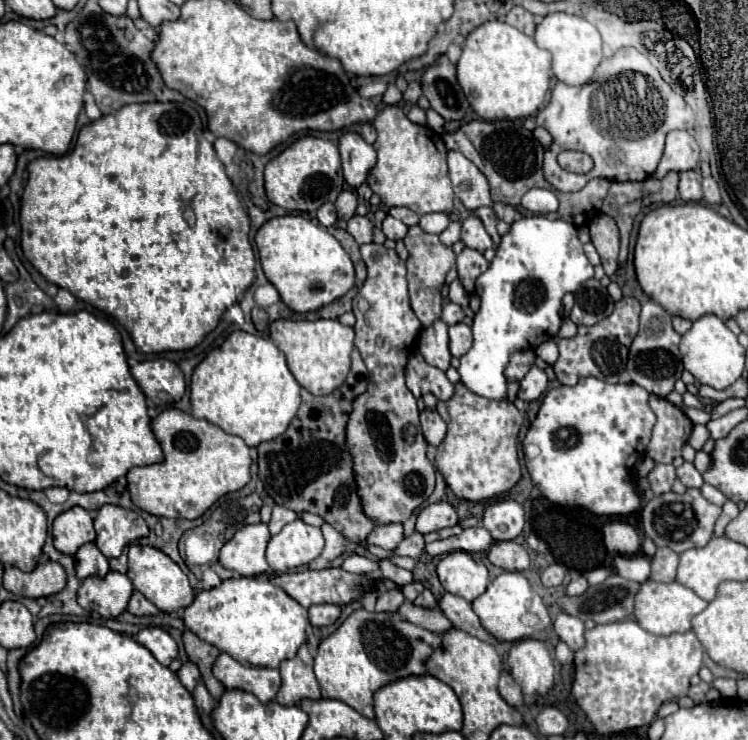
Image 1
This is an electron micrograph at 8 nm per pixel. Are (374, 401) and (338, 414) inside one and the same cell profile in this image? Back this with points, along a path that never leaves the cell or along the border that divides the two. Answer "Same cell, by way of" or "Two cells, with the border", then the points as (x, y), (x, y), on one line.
Two cells, with the border (354, 348), (358, 349), (368, 371), (367, 391), (353, 403), (352, 413), (346, 428), (346, 444), (353, 456), (353, 471), (358, 492)

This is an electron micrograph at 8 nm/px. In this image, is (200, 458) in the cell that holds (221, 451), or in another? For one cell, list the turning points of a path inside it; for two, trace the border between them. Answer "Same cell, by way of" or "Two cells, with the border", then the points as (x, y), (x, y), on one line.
Same cell, by way of (211, 455)

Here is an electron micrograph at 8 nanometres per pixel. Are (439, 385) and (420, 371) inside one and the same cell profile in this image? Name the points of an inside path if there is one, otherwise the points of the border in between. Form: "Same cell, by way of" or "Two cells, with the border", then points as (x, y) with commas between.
Same cell, by way of (432, 371)

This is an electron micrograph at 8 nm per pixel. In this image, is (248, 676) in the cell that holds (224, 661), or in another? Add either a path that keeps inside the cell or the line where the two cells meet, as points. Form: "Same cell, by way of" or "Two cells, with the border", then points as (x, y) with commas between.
Same cell, by way of (236, 667)

